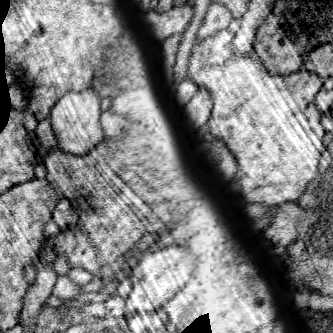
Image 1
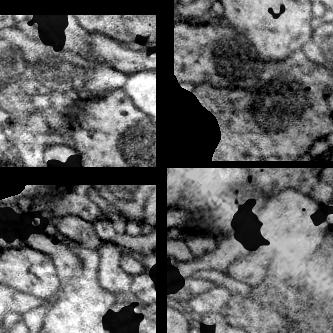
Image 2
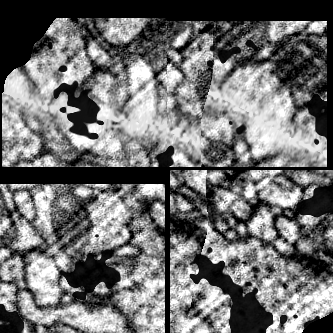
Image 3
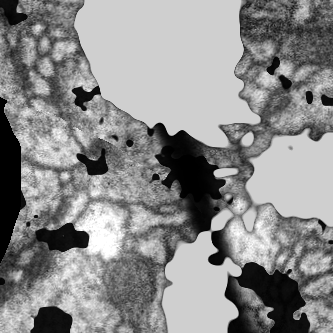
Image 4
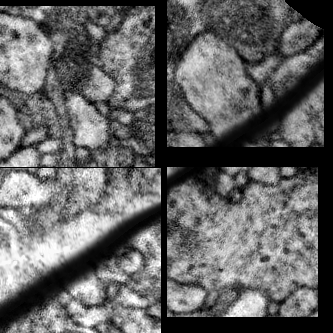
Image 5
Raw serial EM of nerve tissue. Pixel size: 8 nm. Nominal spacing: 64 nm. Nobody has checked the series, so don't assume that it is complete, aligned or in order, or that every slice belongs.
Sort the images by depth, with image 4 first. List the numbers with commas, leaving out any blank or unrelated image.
4, 1, 2, 3, 5

